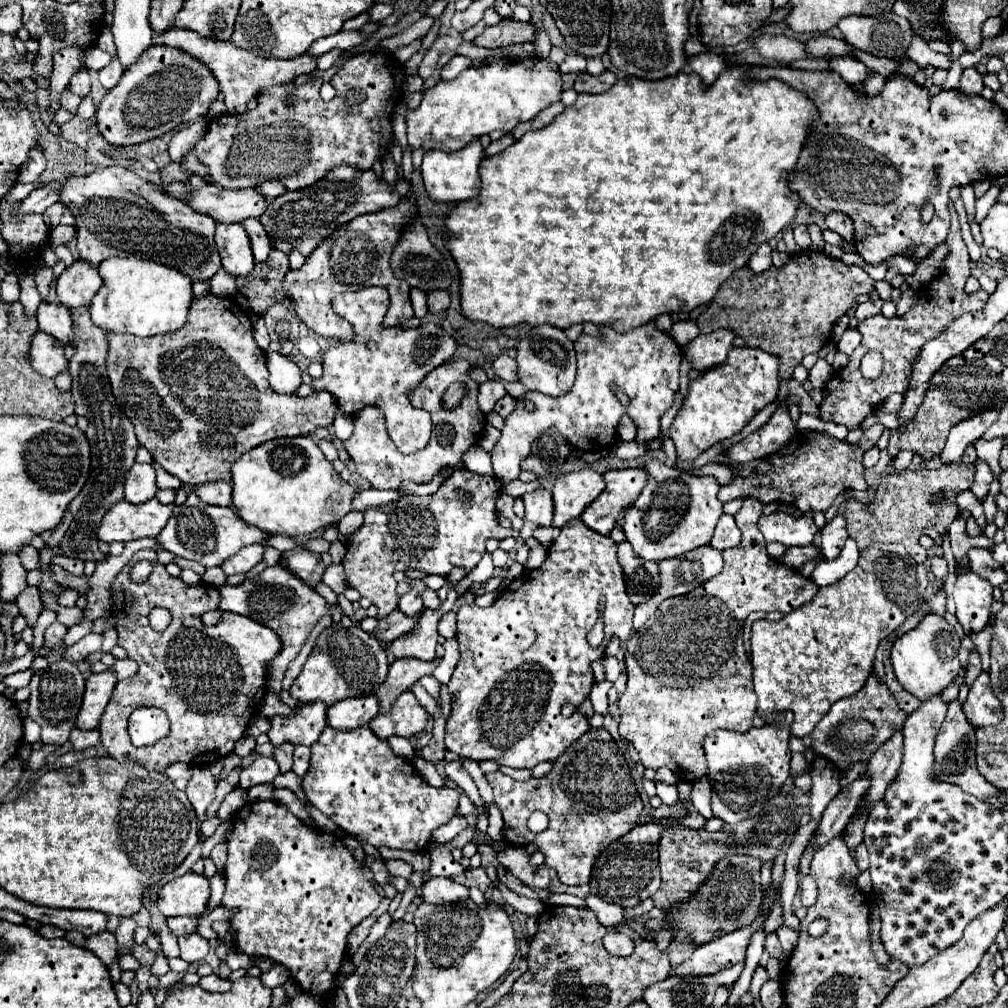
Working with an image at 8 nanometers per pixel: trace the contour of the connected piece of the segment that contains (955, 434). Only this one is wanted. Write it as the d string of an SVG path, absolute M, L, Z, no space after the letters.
M993 407L981 415L973 415L969 419L965 419L963 423L959 421L959 425L955 425L955 429L951 429L951 433L949 433L947 445L941 451L941 461L943 463L961 461L963 449L967 445L971 445L975 439L979 439L997 421L997 415L999 415L999 407Z

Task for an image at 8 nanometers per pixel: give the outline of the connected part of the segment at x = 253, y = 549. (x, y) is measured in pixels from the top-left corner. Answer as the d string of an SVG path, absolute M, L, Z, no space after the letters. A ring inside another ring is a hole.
M249 545L241 549L237 555L229 557L229 561L223 561L225 575L237 575L253 569L263 559L263 545Z

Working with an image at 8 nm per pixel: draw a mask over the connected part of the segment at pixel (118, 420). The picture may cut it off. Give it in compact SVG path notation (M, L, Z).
M89 307L73 309L73 347L75 355L69 361L69 373L73 377L73 401L75 401L75 413L83 415L89 419L89 429L87 429L87 439L91 445L91 473L89 481L85 483L85 489L71 501L69 511L73 513L73 523L69 525L65 537L59 543L59 549L65 557L71 559L81 559L81 561L101 561L105 555L97 547L97 525L101 523L103 515L107 509L123 499L123 481L125 473L133 467L135 463L135 453L137 453L137 437L133 431L131 421L127 415L121 411L117 405L111 385L107 379L107 369L105 369L105 357L107 357L107 337L105 331L93 325L89 317Z

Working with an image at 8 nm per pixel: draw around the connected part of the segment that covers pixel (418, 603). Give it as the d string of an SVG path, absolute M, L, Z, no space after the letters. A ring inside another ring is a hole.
M405 579L405 581L411 585L411 591L399 599L399 609L401 609L401 613L405 613L407 617L415 617L415 615L423 609L421 593L423 593L427 587L425 587L425 583L421 583L419 579Z

